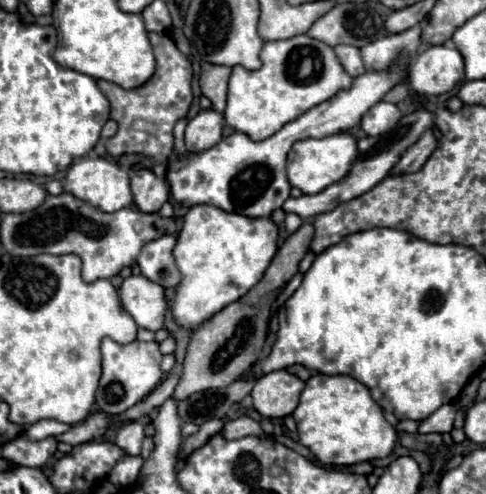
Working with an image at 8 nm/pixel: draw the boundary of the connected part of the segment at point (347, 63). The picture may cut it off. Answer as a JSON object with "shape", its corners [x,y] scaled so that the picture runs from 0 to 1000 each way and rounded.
{"shape":[[[691,91],[687,103],[691,103],[700,128],[708,132],[708,140],[724,156],[741,156],[745,148],[753,148],[749,123],[745,123],[745,111],[741,111],[741,99],[737,95],[724,95],[724,91]]]}

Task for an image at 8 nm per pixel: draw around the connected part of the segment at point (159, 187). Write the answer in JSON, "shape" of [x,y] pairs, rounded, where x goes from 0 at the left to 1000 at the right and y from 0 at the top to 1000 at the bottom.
{"shape":[[[309,342],[272,346],[267,379],[276,391],[276,415],[292,431],[321,431],[346,407],[350,379],[337,362],[325,362]]]}

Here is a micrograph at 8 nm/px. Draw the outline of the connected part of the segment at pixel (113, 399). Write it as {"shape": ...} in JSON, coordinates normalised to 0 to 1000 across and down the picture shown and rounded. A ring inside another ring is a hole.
{"shape":[[[214,682],[210,686],[210,767],[198,791],[198,816],[206,832],[239,840],[267,828],[272,820],[292,812],[300,800],[309,800],[325,783],[325,775],[337,767],[337,751],[329,747],[333,723],[337,719],[329,715],[329,694],[321,690],[296,694],[280,686],[272,694],[251,698]]]}

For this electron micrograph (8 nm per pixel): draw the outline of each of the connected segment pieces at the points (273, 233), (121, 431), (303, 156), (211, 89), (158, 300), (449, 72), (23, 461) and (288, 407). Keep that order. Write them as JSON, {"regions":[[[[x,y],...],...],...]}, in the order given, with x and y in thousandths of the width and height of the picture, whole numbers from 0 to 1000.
{"regions":[[[[399,415],[379,435],[374,468],[366,476],[366,492],[358,500],[358,520],[366,545],[374,553],[374,569],[362,581],[362,605],[354,613],[358,646],[387,666],[432,646],[457,621],[490,609],[502,601],[543,557],[547,540],[556,536],[564,512],[572,504],[572,455],[556,439],[498,439],[494,431],[465,431],[444,415]]],[[[267,852],[255,856],[251,864],[243,864],[239,872],[239,901],[263,917],[263,921],[288,921],[288,905],[292,905],[292,889],[296,889],[296,868],[284,852]]],[[[712,265],[663,281],[646,281],[646,277],[621,281],[609,285],[593,310],[593,362],[605,379],[613,379],[630,395],[658,391],[675,374],[700,366],[720,346],[733,318],[737,318],[737,281]]],[[[416,123],[412,136],[416,136],[416,156],[412,156],[416,192],[424,192],[436,204],[440,225],[461,229],[465,192],[469,192],[469,160],[477,140],[457,132],[432,132],[424,123]]],[[[267,557],[243,585],[251,621],[276,642],[284,662],[325,670],[337,658],[346,609],[337,585],[296,557]]],[[[889,91],[868,103],[840,140],[848,184],[864,192],[909,192],[955,156],[955,123],[930,91]]],[[[41,881],[4,901],[4,925],[49,945],[91,945],[111,913],[115,913],[111,885],[86,893],[62,893],[49,881]]],[[[560,751],[527,771],[514,800],[523,812],[523,828],[539,844],[580,848],[601,840],[621,787],[626,771],[609,759],[597,759],[593,751]]]]}

